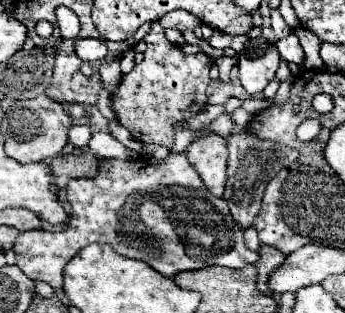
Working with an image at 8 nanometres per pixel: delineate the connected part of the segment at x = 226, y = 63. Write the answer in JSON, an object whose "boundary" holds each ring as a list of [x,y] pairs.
{"boundary":[[[238,55],[216,59],[216,65],[218,65],[218,69],[220,69],[220,79],[222,79],[222,81],[230,81],[230,69],[232,69],[236,63],[238,63]]]}

